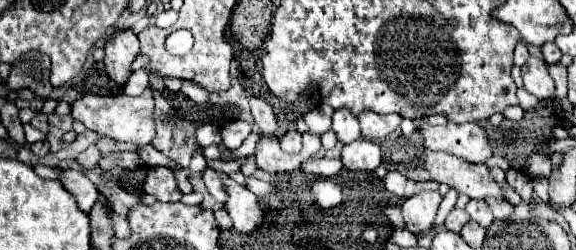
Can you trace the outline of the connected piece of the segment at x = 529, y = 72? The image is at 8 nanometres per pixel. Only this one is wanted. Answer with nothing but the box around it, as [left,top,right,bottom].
[522,56,554,100]

